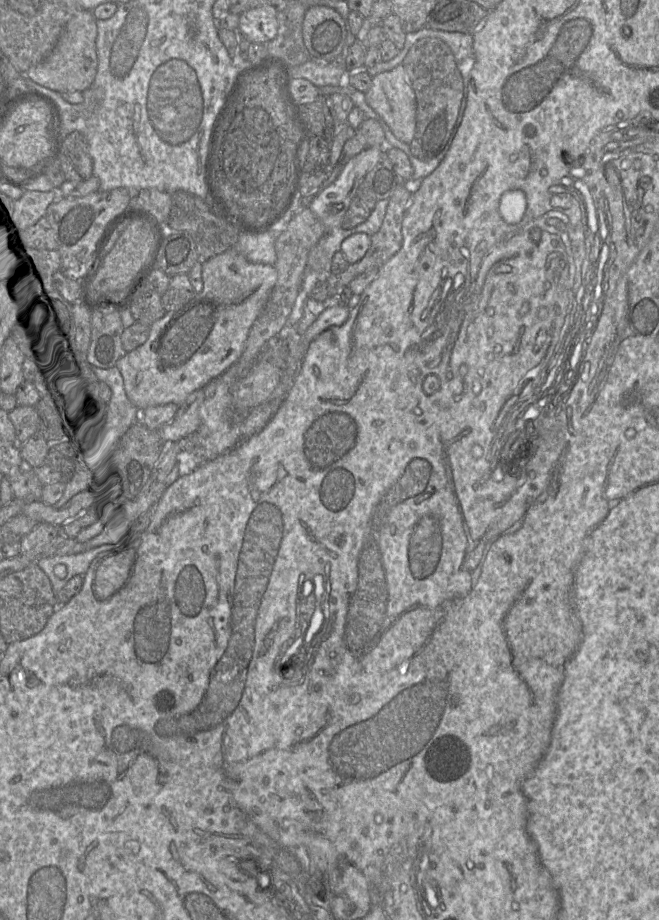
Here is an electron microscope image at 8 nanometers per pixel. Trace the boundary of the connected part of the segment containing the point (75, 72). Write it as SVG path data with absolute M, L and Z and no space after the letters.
M80 9L65 25L52 52L39 64L31 67L26 77L60 94L84 92L95 80L98 58L96 53L97 26L92 11Z

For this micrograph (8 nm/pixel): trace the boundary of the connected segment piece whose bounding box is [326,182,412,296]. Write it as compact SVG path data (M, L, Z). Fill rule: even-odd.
M403 182L399 183L388 199L388 206L382 225L379 231L371 236L371 245L365 256L360 261L349 264L344 271L338 274L331 274L328 277L326 286L329 296L339 294L342 289L348 287L353 279L369 269L380 268L400 250L402 247L402 222L411 201L411 192L405 187Z

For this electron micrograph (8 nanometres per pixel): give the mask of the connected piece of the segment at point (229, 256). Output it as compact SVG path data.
M233 247L202 263L202 281L203 289L198 295L196 295L195 298L191 299L186 304L180 306L172 312L166 312L162 318L155 321L150 326L149 336L144 344L140 345L130 352L126 352L123 357L117 360L115 367L121 374L125 393L129 401L137 409L145 409L147 407L160 406L168 403L173 403L177 406L180 406L185 401L188 395L198 389L203 389L211 380L221 376L227 369L229 369L234 363L236 363L244 351L250 328L265 308L270 293L276 284L277 270L273 265L252 263L248 261Z

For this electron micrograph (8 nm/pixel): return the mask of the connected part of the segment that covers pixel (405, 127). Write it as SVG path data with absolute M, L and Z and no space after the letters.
M402 64L374 76L365 99L400 141L411 143L416 131L417 100Z

